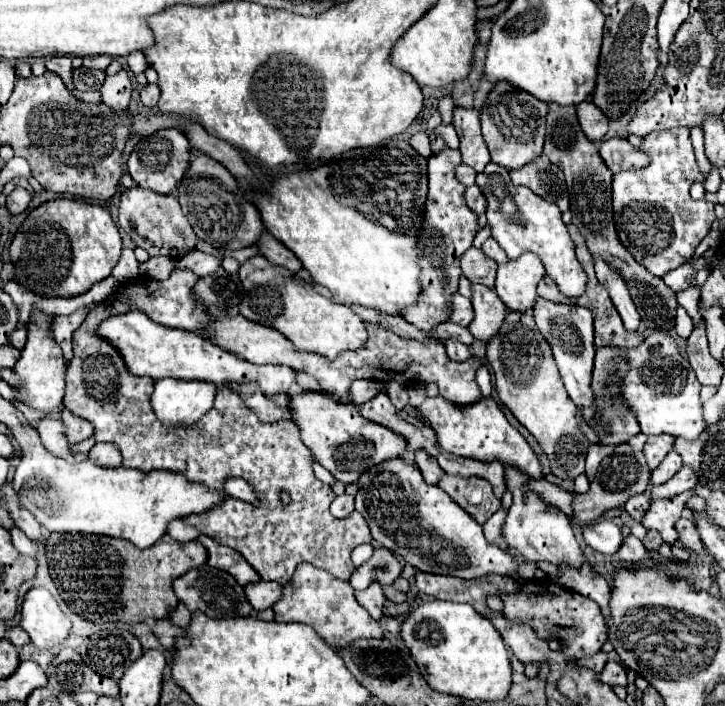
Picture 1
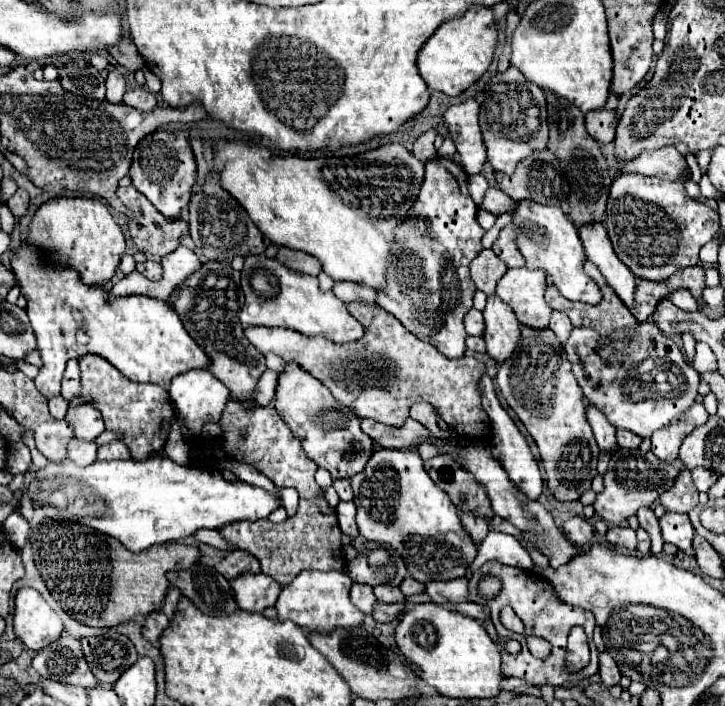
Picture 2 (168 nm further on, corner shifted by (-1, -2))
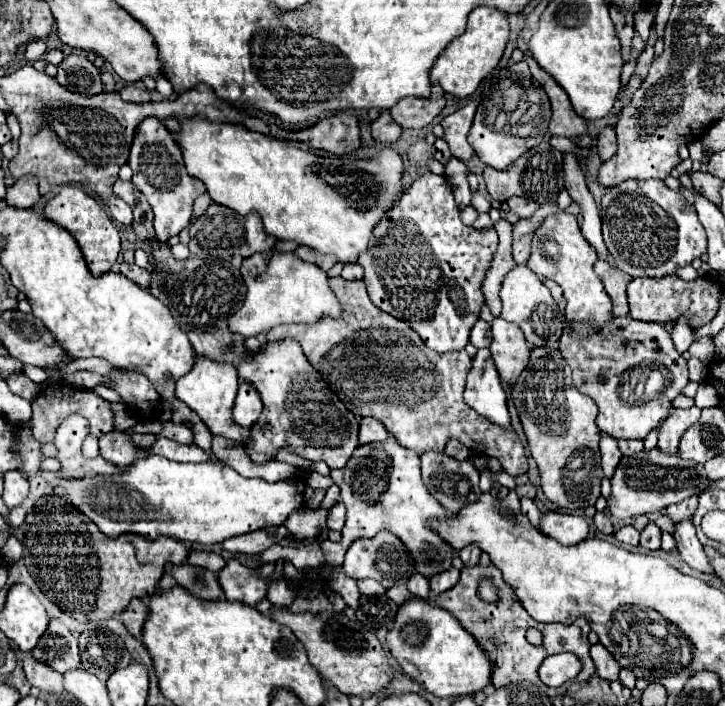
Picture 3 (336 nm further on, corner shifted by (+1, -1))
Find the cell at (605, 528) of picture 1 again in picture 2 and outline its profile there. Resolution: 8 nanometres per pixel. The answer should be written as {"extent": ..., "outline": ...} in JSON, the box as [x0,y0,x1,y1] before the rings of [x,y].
{"extent":[562,517,594,547],"outline":[[[572,517],[572,519],[568,519],[564,523],[562,531],[564,531],[566,541],[574,541],[578,547],[586,545],[592,539],[592,535],[594,535],[592,525],[584,517]]]}

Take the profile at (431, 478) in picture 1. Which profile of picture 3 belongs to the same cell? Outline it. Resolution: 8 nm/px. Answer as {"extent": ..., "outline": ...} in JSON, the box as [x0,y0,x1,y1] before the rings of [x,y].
{"extent":[422,452,482,516],"outline":[[[424,452],[422,460],[422,480],[432,492],[432,496],[446,508],[450,516],[456,516],[464,506],[480,500],[482,492],[478,488],[478,470],[470,460],[456,460],[444,452]]]}

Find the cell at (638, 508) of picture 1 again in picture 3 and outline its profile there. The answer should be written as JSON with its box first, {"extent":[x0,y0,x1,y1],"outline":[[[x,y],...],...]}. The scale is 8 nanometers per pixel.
{"extent":[640,522,662,550],"outline":[[[648,522],[640,534],[640,546],[648,548],[648,550],[658,550],[660,548],[660,534],[662,534],[662,530],[654,522]]]}

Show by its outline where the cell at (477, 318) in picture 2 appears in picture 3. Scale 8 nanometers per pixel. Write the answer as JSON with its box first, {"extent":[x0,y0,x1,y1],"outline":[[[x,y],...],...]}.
{"extent":[470,320,492,348],"outline":[[[478,320],[470,332],[470,342],[476,346],[476,348],[488,348],[492,340],[492,334],[488,332],[488,322],[486,320]]]}

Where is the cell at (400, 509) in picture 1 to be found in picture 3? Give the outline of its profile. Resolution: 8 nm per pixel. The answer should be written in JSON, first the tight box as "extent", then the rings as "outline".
{"extent":[322,438,454,578],"outline":[[[396,438],[386,440],[384,444],[364,444],[358,446],[348,460],[346,468],[330,470],[330,478],[340,488],[340,498],[348,508],[346,526],[342,528],[340,542],[322,542],[322,552],[328,566],[342,566],[344,554],[350,548],[350,542],[356,538],[372,538],[380,530],[388,530],[402,540],[414,558],[416,572],[430,578],[448,568],[452,568],[454,548],[440,538],[428,522],[448,520],[444,506],[440,506],[434,496],[424,488],[420,476],[420,456],[414,450],[402,448]]]}

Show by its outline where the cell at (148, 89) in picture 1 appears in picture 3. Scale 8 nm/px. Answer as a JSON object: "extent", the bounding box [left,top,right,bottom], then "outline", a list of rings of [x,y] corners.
{"extent":[120,86,150,104],"outline":[[[126,86],[126,88],[122,88],[120,96],[122,96],[124,102],[134,102],[134,104],[150,102],[150,92],[146,88],[138,88],[138,86]]]}

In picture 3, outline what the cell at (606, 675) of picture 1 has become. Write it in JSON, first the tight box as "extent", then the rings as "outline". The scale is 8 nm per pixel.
{"extent":[590,642,620,682],"outline":[[[600,642],[590,648],[590,656],[592,656],[594,664],[596,664],[596,672],[598,672],[600,678],[610,680],[610,682],[618,680],[620,666],[618,666],[618,662],[612,658],[612,654],[610,654]]]}

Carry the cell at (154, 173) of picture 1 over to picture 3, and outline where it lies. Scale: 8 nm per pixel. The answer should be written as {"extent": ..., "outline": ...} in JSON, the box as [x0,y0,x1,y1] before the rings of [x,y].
{"extent":[128,120,206,242],"outline":[[[144,120],[140,128],[136,128],[136,136],[130,148],[128,166],[132,168],[132,184],[146,196],[148,204],[154,212],[154,230],[160,242],[168,242],[176,236],[184,226],[188,226],[192,218],[192,204],[198,194],[206,192],[202,180],[190,176],[184,166],[182,150],[174,140],[172,132],[160,120]]]}

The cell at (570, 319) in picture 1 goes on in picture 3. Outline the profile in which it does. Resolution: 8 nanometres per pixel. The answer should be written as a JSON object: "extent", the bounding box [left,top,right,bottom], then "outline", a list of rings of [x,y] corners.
{"extent":[600,432,620,478],"outline":[[[600,432],[600,454],[602,454],[602,470],[608,478],[612,478],[612,472],[616,470],[616,464],[620,462],[620,448],[616,444],[616,438]]]}

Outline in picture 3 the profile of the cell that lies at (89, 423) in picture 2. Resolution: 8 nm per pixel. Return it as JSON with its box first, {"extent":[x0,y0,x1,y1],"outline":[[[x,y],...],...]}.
{"extent":[30,384,114,442],"outline":[[[58,384],[58,388],[46,388],[32,402],[32,410],[34,410],[34,414],[32,414],[32,420],[30,420],[30,428],[32,428],[32,434],[38,442],[52,442],[56,428],[70,414],[84,416],[90,422],[90,434],[96,436],[96,438],[114,430],[112,410],[110,410],[108,402],[102,400],[100,396],[96,396],[92,390],[84,390],[84,388],[72,388],[72,386],[66,386],[66,384]]]}

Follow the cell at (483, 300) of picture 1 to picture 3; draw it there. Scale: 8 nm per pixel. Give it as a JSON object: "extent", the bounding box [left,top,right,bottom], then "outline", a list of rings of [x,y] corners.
{"extent":[492,316,528,382],"outline":[[[500,316],[492,320],[492,360],[496,364],[498,374],[508,382],[516,382],[516,376],[526,368],[528,364],[528,350],[524,334],[520,328]]]}

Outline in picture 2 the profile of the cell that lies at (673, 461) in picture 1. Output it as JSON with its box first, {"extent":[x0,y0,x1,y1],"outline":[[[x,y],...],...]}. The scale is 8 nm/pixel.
{"extent":[660,469,698,513],"outline":[[[688,469],[680,471],[674,487],[660,497],[660,503],[666,511],[674,513],[688,513],[698,505],[698,489],[694,487]]]}

